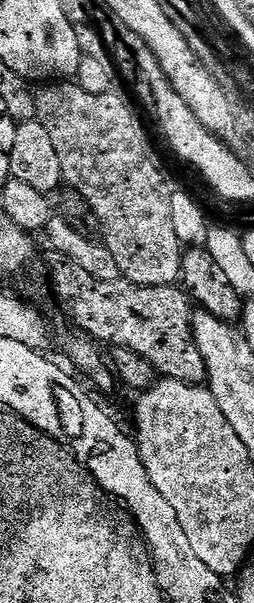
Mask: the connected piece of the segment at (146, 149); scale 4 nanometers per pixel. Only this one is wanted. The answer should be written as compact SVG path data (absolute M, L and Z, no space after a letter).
M52 82L41 87L36 92L36 119L42 126L46 126L46 134L50 134L50 139L54 142L54 150L58 154L58 162L62 162L63 183L69 184L86 203L92 207L92 212L104 223L104 228L108 231L108 237L103 237L104 243L114 254L114 262L118 262L120 274L123 279L129 280L132 284L141 284L147 288L166 288L175 285L181 279L180 263L184 257L182 245L178 238L178 233L174 230L174 217L172 210L172 194L174 185L168 181L168 176L164 173L164 164L160 161L160 156L156 153L156 148L152 145L152 140L148 137L148 128L144 125L142 117L136 113L136 108L124 96L116 96L115 91L106 94L90 94L79 82Z

